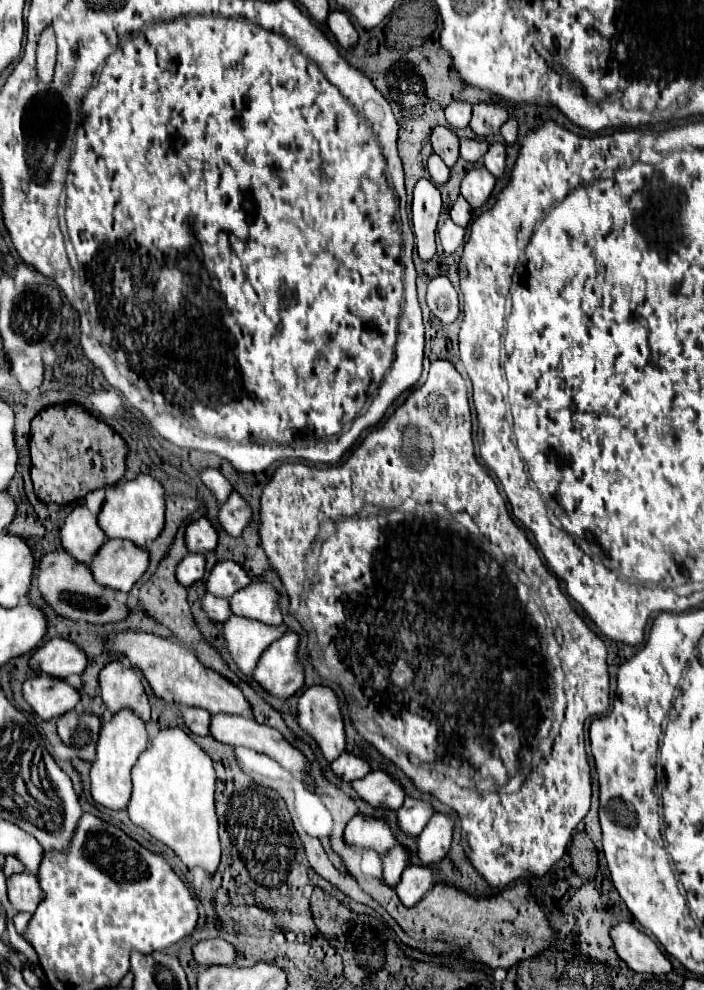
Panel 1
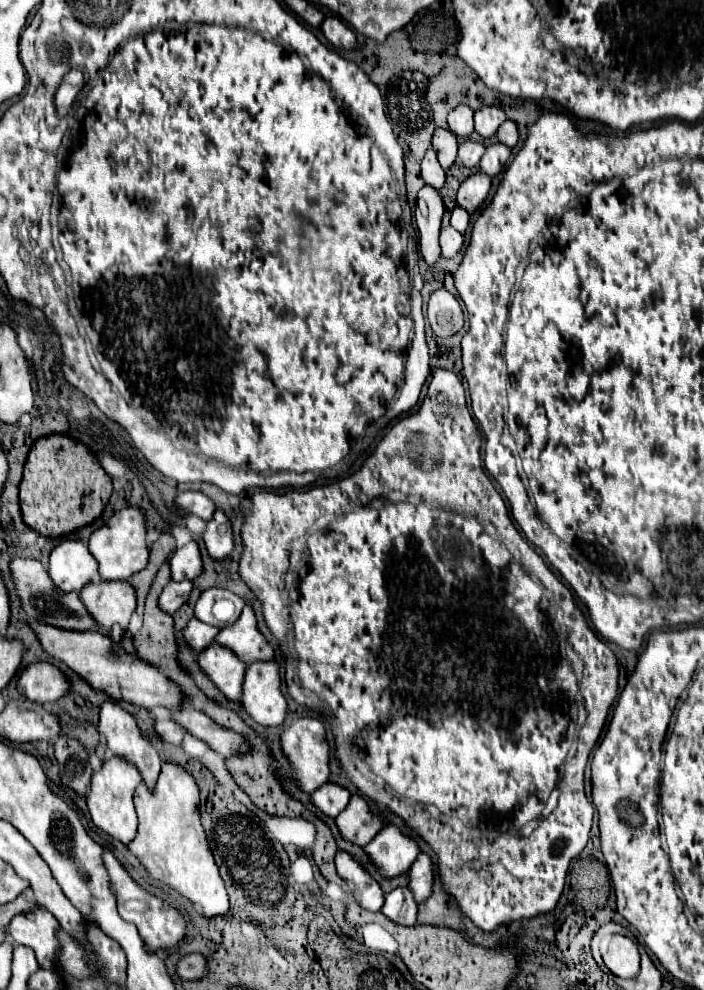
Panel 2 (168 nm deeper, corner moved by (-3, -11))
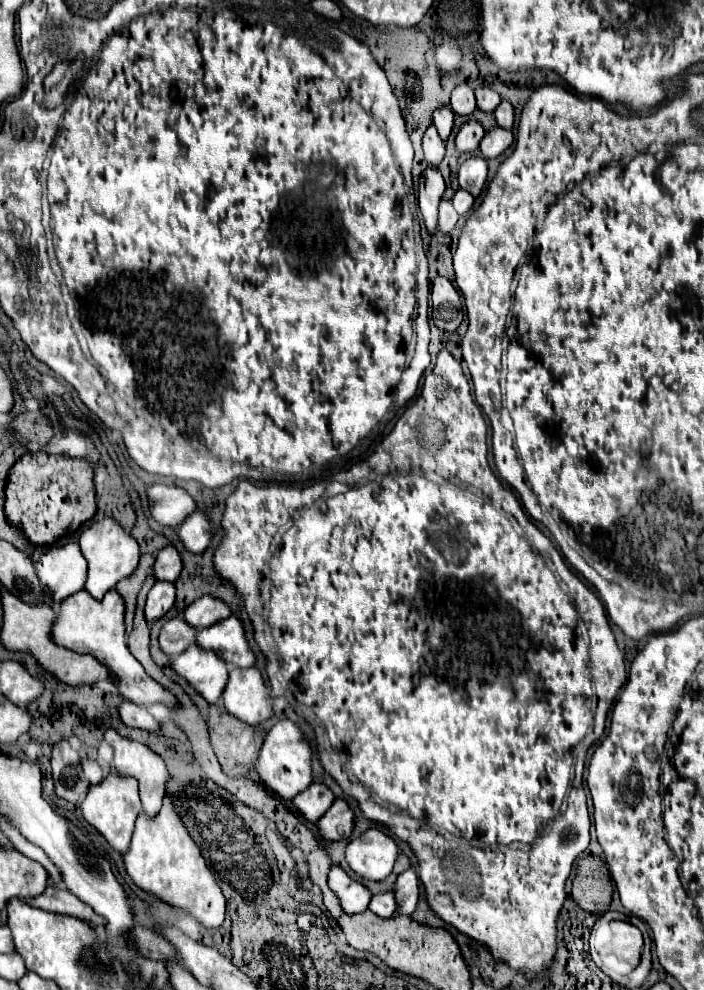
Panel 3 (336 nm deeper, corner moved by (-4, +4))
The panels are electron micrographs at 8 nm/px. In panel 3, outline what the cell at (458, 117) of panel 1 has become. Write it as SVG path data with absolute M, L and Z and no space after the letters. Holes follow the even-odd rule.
M460 84L452 90L450 98L450 108L458 116L470 116L476 110L476 100L474 100L474 90L466 84Z

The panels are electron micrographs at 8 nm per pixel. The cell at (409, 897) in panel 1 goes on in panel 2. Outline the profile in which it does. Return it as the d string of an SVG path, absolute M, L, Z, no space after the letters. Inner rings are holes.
M397 887L385 897L385 905L381 907L381 913L399 925L415 925L417 921L417 905L413 901L413 895L409 887Z

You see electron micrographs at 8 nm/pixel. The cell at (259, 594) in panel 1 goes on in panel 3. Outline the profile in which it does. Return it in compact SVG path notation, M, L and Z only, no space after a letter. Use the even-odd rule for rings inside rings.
M236 614L200 630L196 642L202 648L212 648L216 654L224 656L230 666L248 668L256 662L256 652L250 648L244 624Z

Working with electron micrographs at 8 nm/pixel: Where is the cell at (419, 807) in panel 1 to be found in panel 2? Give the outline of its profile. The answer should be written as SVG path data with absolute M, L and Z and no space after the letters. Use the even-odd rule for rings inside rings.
M395 825L383 827L383 831L379 831L375 839L363 847L363 851L385 879L407 873L411 863L419 855L417 841Z

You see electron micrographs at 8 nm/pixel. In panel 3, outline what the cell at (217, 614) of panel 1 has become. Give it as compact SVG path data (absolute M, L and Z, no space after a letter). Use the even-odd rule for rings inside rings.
M182 616L170 618L160 630L160 648L174 656L184 652L192 642L196 642L196 628L192 628Z

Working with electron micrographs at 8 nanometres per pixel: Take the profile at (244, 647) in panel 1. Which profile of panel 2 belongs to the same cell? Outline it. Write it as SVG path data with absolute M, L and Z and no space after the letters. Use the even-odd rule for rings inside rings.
M211 643L197 655L197 665L215 683L215 687L229 703L237 703L247 665L233 651Z

